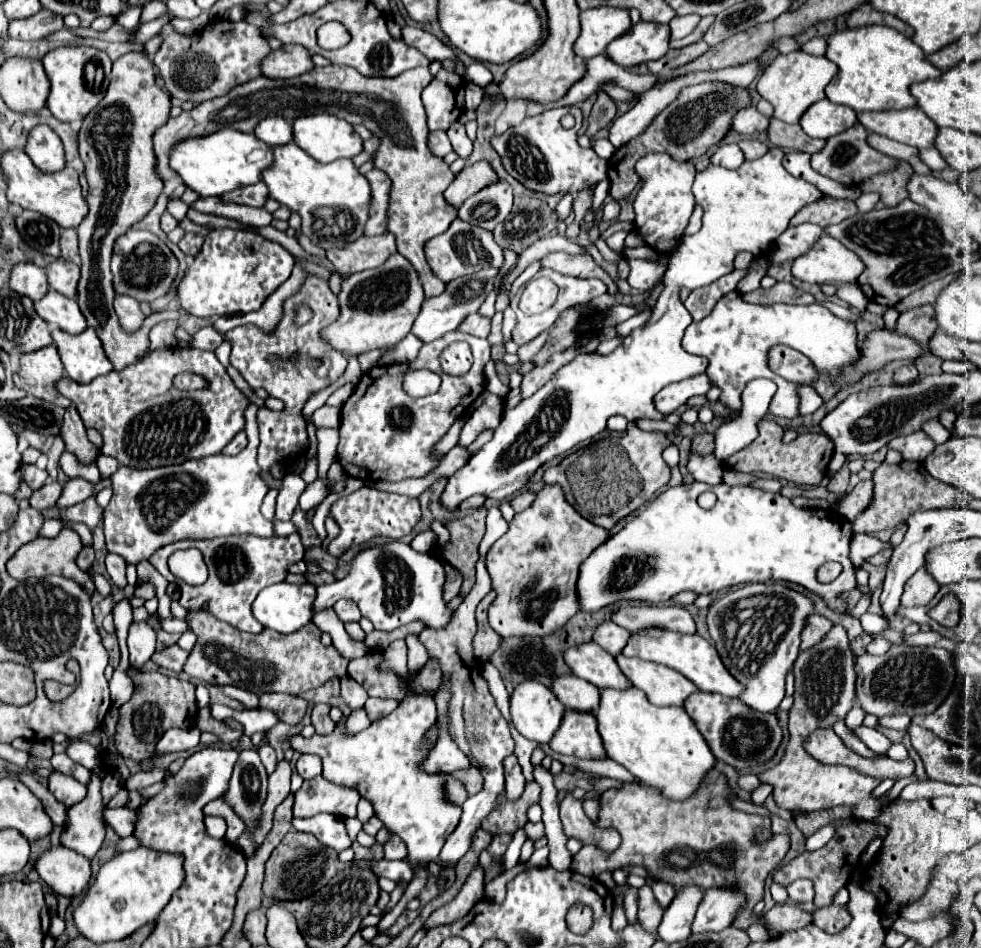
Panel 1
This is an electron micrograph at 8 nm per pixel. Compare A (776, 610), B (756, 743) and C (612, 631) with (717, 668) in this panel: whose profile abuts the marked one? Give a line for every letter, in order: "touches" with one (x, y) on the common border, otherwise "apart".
A: touches (727, 669)
B: touches (717, 692)
C: touches (626, 643)

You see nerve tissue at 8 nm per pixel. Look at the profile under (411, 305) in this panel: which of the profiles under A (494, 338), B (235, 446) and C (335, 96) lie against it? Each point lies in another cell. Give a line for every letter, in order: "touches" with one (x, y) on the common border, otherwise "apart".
A: apart
B: apart
C: touches (416, 272)

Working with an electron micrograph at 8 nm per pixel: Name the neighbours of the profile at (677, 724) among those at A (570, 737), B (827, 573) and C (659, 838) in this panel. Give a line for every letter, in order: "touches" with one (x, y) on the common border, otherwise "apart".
A: touches (598, 734)
B: apart
C: touches (678, 799)

